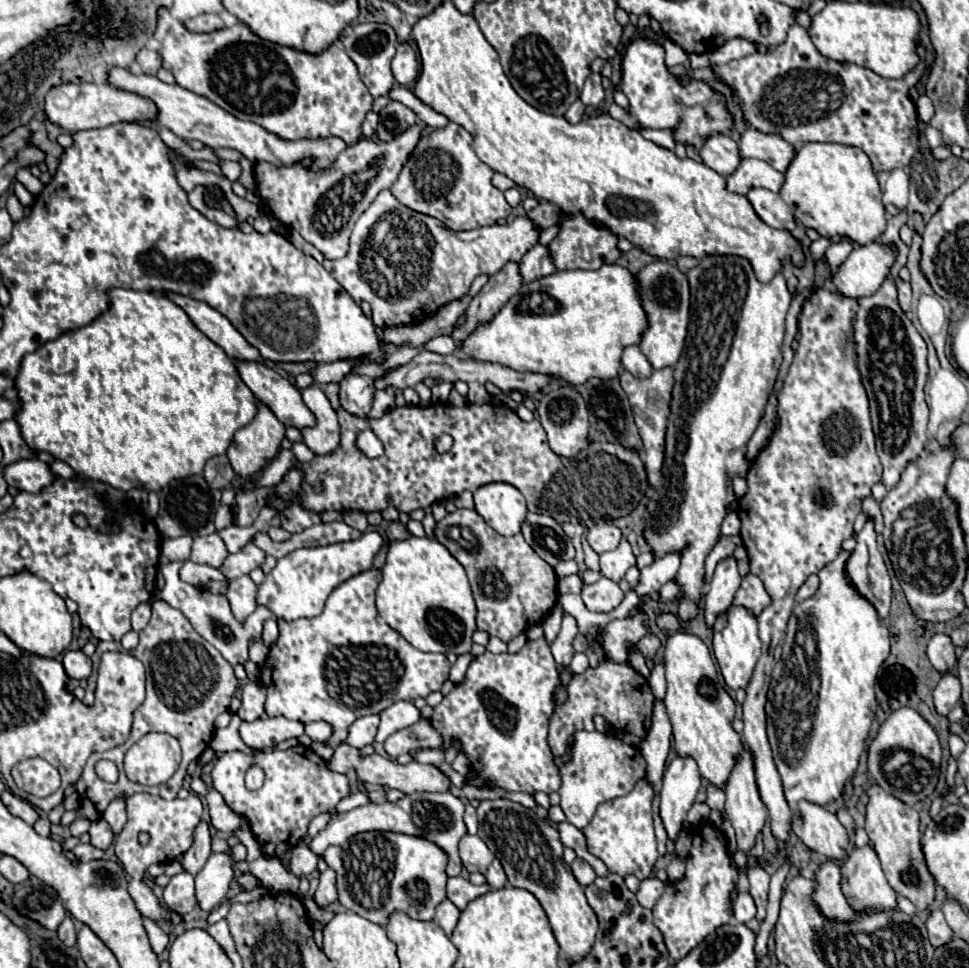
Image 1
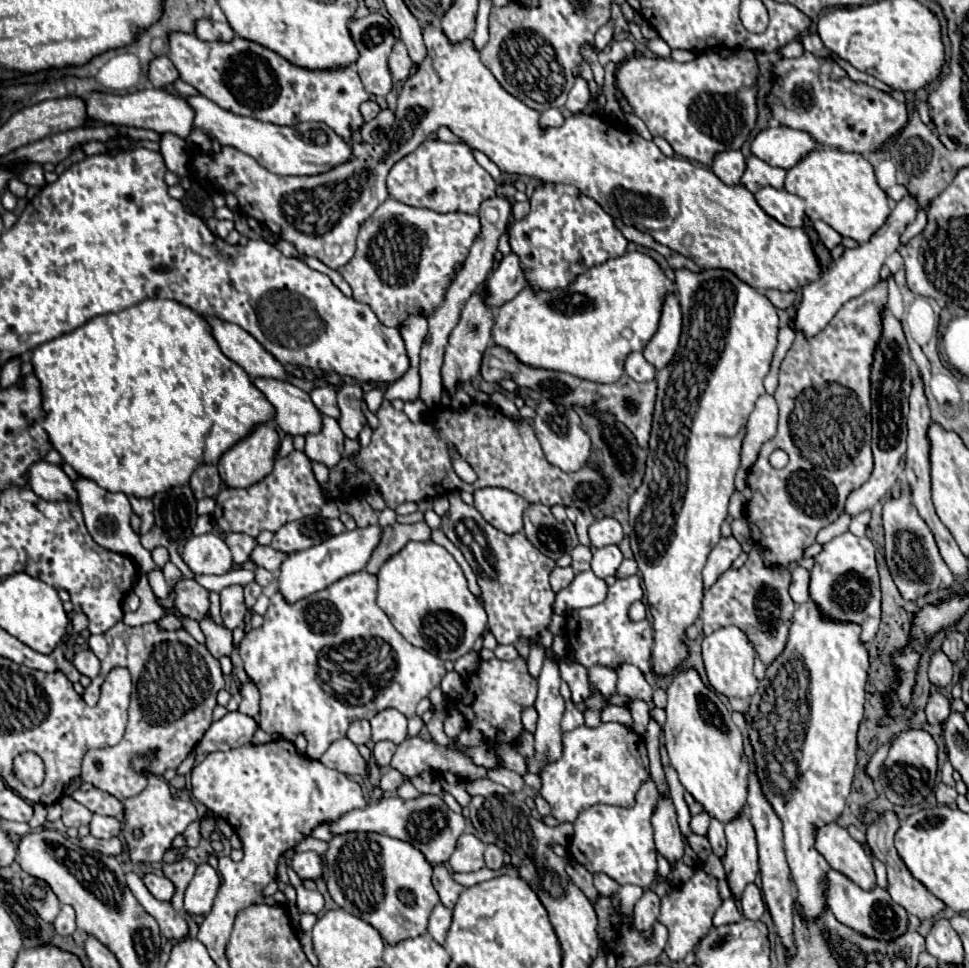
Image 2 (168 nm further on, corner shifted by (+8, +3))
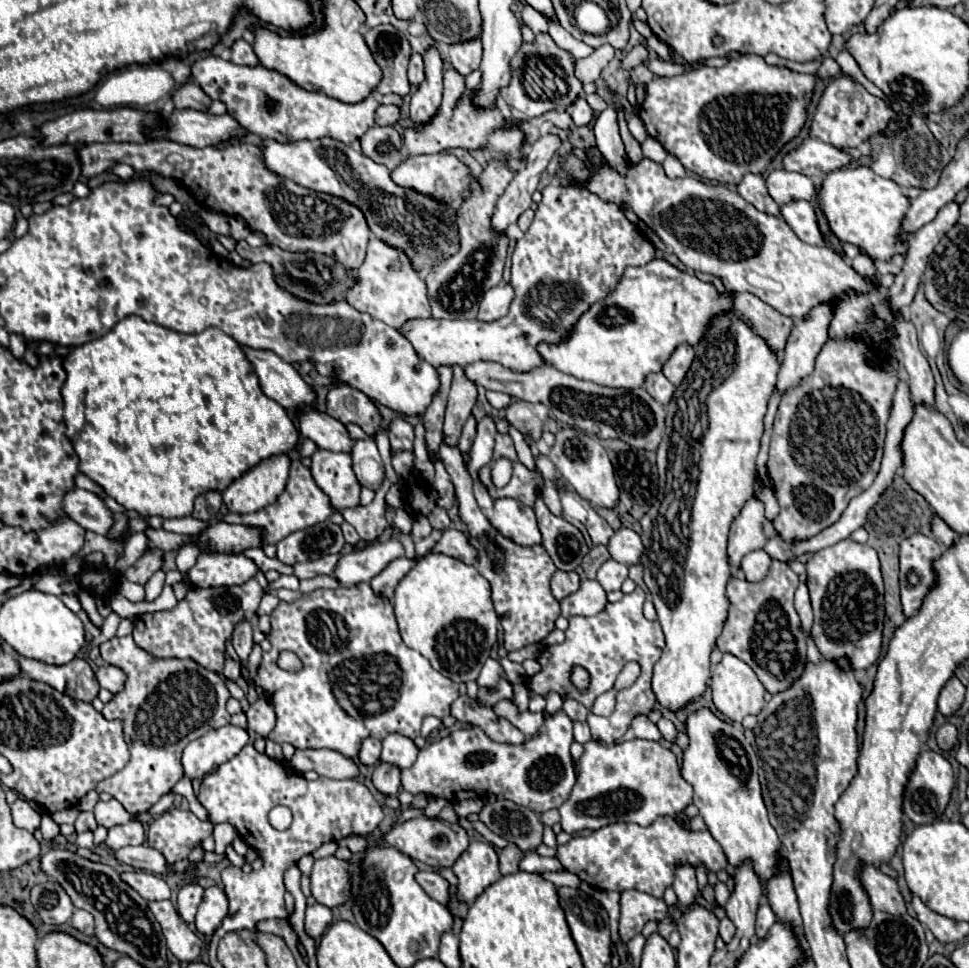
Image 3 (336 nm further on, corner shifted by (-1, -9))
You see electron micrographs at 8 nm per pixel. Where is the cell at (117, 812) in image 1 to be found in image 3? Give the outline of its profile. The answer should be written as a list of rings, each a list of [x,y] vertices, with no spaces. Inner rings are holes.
[[[99,800],[95,804],[95,820],[97,820],[97,824],[101,824],[105,828],[113,828],[117,824],[129,822],[131,816],[117,800],[109,800],[109,802]]]

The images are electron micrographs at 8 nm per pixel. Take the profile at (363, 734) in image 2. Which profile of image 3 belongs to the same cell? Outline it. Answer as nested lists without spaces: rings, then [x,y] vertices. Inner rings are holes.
[[[367,738],[359,750],[359,764],[375,766],[375,764],[379,764],[379,756],[381,756],[381,740]]]

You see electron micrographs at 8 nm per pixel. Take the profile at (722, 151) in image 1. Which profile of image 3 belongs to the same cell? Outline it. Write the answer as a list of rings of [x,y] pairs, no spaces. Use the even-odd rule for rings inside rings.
[[[747,174],[747,176],[741,180],[741,184],[737,184],[737,192],[739,192],[747,202],[751,202],[757,210],[781,218],[781,206],[775,204],[775,200],[771,200],[763,176],[759,176],[759,174]]]

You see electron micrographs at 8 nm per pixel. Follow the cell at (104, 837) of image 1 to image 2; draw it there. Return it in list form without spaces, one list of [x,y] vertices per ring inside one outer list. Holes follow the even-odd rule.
[[[94,814],[92,822],[90,822],[90,834],[94,838],[112,838],[120,834],[120,822],[116,818],[110,816],[100,816]]]

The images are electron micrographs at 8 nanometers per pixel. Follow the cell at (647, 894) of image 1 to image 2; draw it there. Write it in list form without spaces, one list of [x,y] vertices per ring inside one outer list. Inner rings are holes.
[[[644,890],[642,898],[634,906],[634,924],[642,934],[650,934],[652,924],[656,922],[660,912],[660,898],[654,890]]]

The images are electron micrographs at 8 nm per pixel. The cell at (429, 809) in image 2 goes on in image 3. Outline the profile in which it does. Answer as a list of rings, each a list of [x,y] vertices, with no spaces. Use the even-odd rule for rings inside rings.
[[[419,816],[391,828],[385,838],[399,852],[407,854],[413,860],[421,860],[431,868],[451,866],[467,850],[467,844],[469,844],[469,836],[459,824],[449,824],[449,822],[443,822],[441,818],[427,818],[427,816]]]

